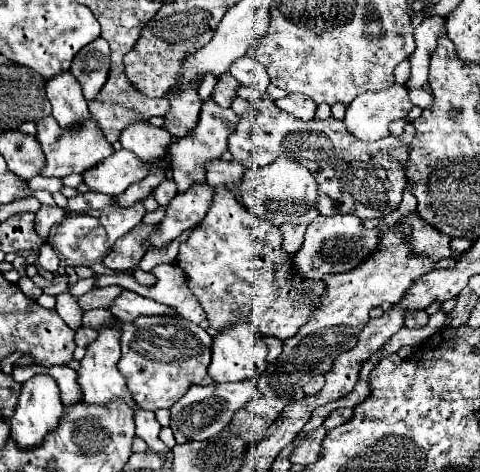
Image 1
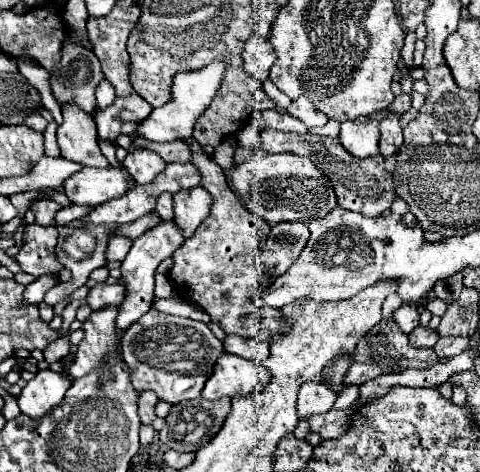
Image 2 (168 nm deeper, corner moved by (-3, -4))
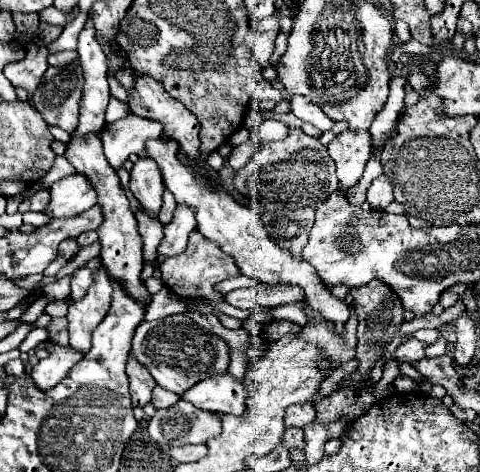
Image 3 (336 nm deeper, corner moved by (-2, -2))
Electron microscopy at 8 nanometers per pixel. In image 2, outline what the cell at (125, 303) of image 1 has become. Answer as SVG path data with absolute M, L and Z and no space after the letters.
M96 284L96 286L92 286L92 290L88 294L88 304L92 306L92 310L102 310L108 306L120 308L124 298L126 298L126 288L122 284L112 284L112 286Z

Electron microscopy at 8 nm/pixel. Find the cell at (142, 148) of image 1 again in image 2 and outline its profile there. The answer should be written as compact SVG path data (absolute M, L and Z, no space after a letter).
M136 148L126 156L124 168L134 176L136 184L148 184L166 168L166 162L154 150Z

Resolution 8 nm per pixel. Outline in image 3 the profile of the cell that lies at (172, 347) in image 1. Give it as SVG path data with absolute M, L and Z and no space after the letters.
M181 314L167 316L163 320L141 322L133 336L131 354L153 374L161 388L175 394L183 394L187 388L205 378L225 374L229 368L229 346L225 340Z

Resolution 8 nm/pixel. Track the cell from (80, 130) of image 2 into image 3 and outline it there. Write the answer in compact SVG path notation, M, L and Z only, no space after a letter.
M73 134L73 140L67 146L65 158L75 166L77 174L81 174L89 180L91 188L97 192L97 204L101 206L101 212L103 212L103 224L97 228L103 268L107 270L107 274L113 280L117 280L121 284L125 294L137 302L139 288L145 288L145 284L139 278L141 270L143 270L143 240L137 232L137 220L135 220L133 212L129 210L129 200L127 200L125 192L121 190L119 176L117 176L117 172L113 172L109 162L105 162L105 154L101 150L99 136L89 134L89 138L77 138L77 134Z

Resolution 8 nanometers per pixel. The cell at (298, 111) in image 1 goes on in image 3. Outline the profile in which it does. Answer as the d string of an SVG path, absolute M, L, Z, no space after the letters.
M291 96L291 112L301 120L311 122L319 130L331 130L335 124L331 118L323 114L323 110L317 104L309 102L305 96Z

